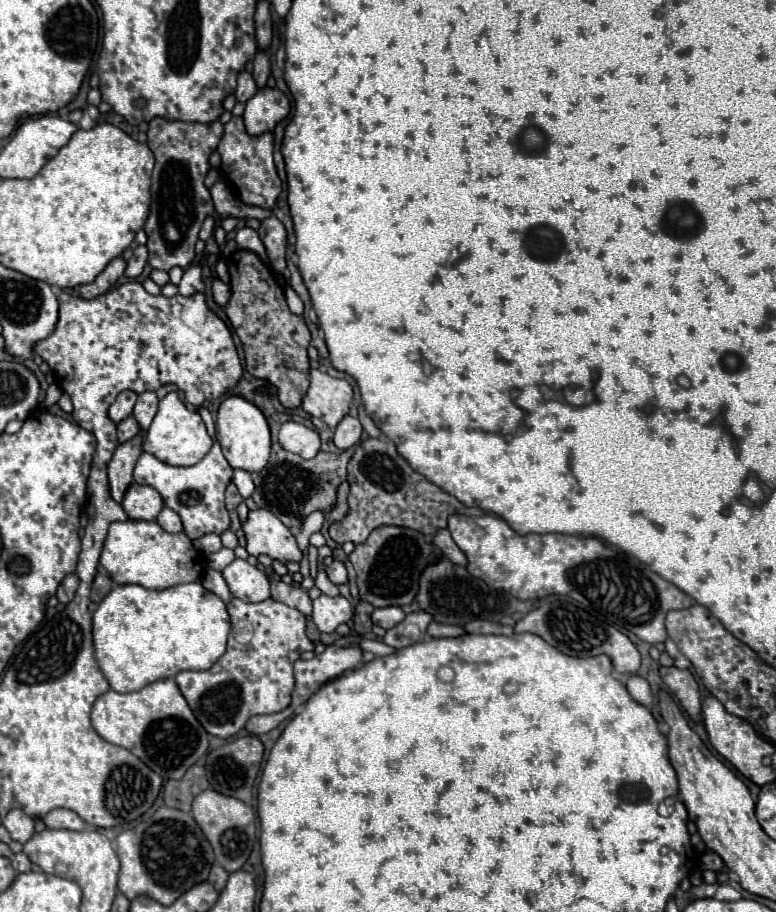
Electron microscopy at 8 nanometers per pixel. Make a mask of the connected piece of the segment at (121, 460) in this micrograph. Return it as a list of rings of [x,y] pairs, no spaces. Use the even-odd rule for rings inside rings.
[[[139,431],[133,439],[121,443],[115,453],[113,459],[109,463],[109,485],[111,485],[111,495],[117,503],[121,503],[127,487],[133,483],[133,467],[139,459],[139,455],[143,453],[143,439],[145,439],[145,431]]]

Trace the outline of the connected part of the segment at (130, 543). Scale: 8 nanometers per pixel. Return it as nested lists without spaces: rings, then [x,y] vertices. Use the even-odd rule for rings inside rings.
[[[115,521],[109,527],[101,567],[111,575],[115,585],[135,583],[145,589],[167,589],[181,583],[197,581],[205,571],[205,557],[193,547],[185,533],[167,533],[155,521]]]

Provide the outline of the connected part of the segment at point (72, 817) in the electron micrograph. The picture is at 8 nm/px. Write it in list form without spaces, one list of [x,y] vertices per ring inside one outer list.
[[[53,809],[43,817],[43,823],[49,829],[71,829],[71,831],[81,831],[85,829],[85,821],[81,817],[77,817],[75,811],[69,809]]]

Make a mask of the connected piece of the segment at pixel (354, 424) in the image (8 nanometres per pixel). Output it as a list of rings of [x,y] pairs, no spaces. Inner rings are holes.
[[[345,415],[345,417],[341,419],[341,423],[337,425],[337,429],[335,429],[333,443],[337,445],[337,449],[345,451],[345,449],[353,447],[355,443],[359,443],[361,431],[363,431],[363,429],[361,429],[359,419],[355,419],[355,417],[351,417],[351,415]]]

